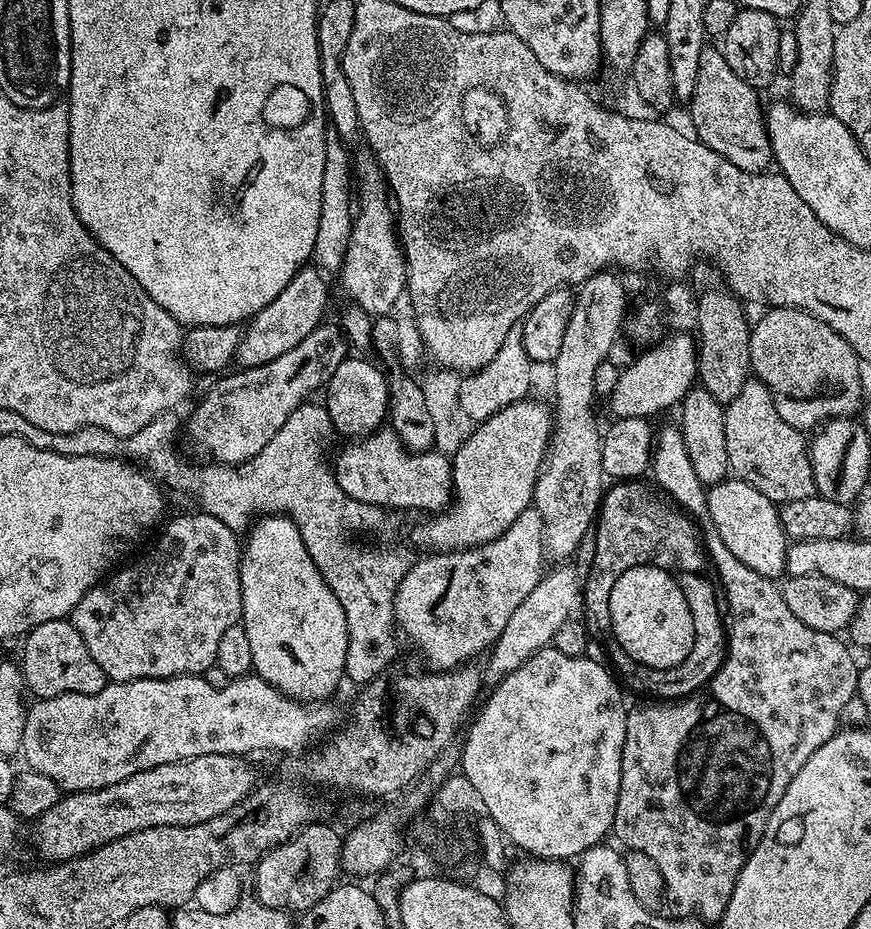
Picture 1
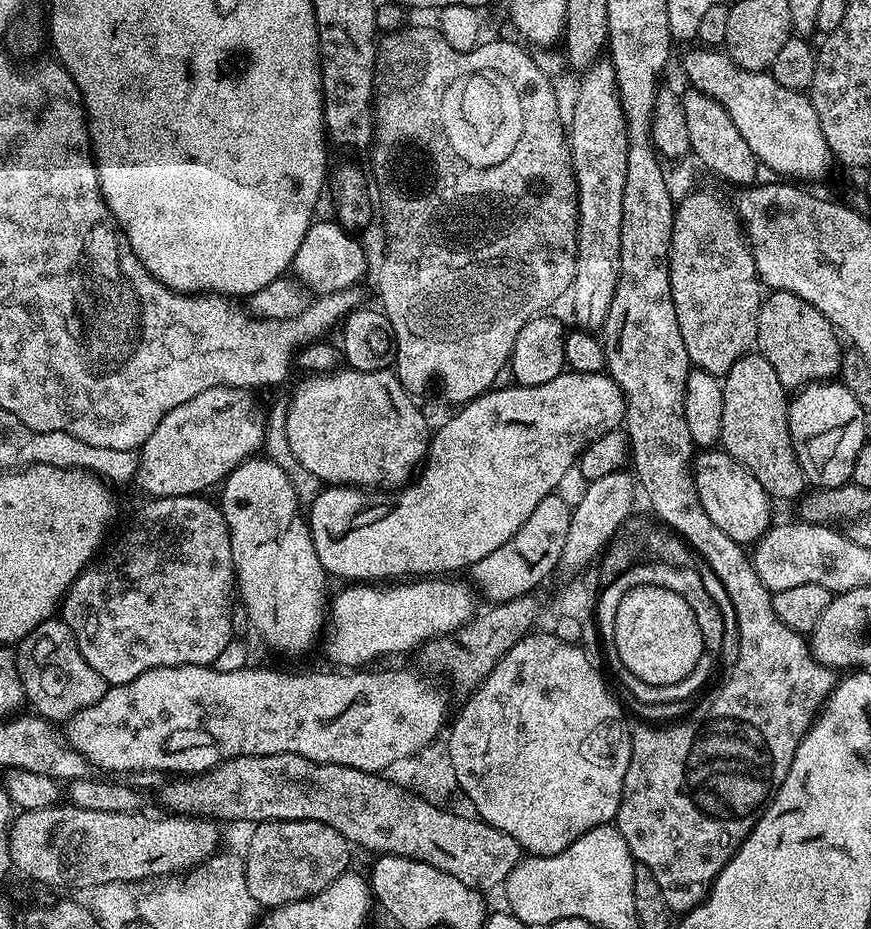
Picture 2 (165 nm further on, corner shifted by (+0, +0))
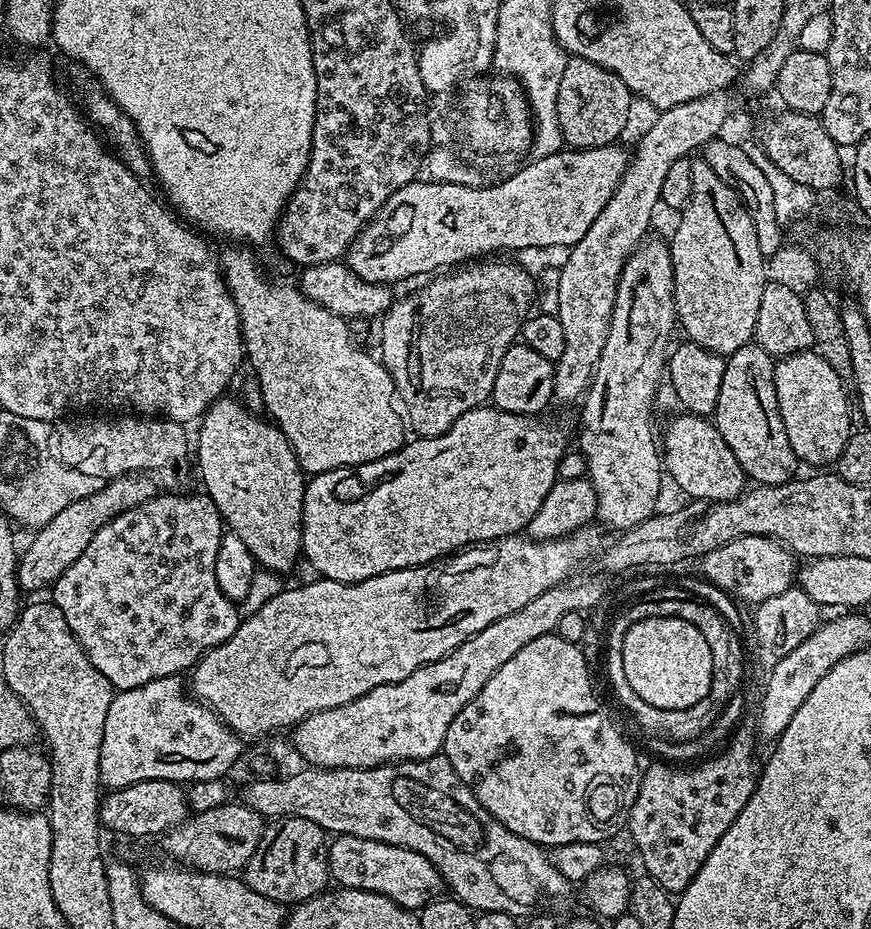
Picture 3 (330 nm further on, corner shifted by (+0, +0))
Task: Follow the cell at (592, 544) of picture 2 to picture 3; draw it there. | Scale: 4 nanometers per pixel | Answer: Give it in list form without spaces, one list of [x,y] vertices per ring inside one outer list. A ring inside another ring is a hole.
[[[649,239],[632,253],[628,265],[620,276],[616,291],[616,305],[612,311],[611,347],[598,358],[596,371],[582,397],[584,409],[580,412],[580,444],[578,451],[586,458],[586,473],[598,494],[596,520],[605,529],[623,530],[638,526],[657,511],[660,500],[662,456],[658,451],[658,436],[652,433],[652,399],[656,396],[656,383],[666,376],[666,365],[673,343],[672,331],[677,331],[676,303],[672,300],[674,270],[669,245]]]

